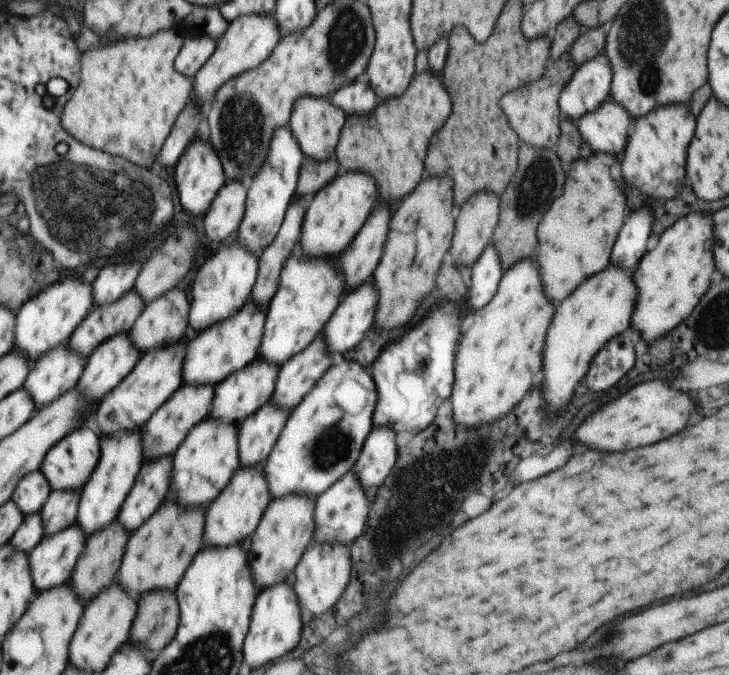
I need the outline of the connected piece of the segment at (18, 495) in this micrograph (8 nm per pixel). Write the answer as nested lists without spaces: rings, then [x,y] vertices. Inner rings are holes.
[[[40,470],[23,478],[12,500],[27,518],[43,511],[52,492],[50,483]]]

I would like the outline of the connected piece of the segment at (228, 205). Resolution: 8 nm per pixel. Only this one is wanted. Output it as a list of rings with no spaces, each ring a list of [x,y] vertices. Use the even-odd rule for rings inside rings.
[[[228,181],[215,194],[203,218],[204,242],[216,247],[229,240],[244,216],[246,190],[236,181]]]

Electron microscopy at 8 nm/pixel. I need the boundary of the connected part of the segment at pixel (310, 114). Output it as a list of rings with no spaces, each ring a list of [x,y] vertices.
[[[302,97],[295,102],[293,112],[290,114],[289,130],[293,132],[302,154],[306,155],[307,159],[315,161],[334,159],[334,150],[340,137],[339,130],[342,130],[343,122],[346,122],[343,114],[328,99],[322,97]]]

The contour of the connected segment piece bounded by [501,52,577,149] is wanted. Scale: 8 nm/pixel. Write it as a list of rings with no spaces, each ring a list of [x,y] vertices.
[[[568,52],[564,53],[559,59],[548,64],[546,73],[538,81],[520,86],[518,90],[513,90],[502,98],[501,110],[523,145],[535,149],[554,149],[558,145],[560,123],[557,96],[560,96],[563,86],[569,83],[576,69]]]

